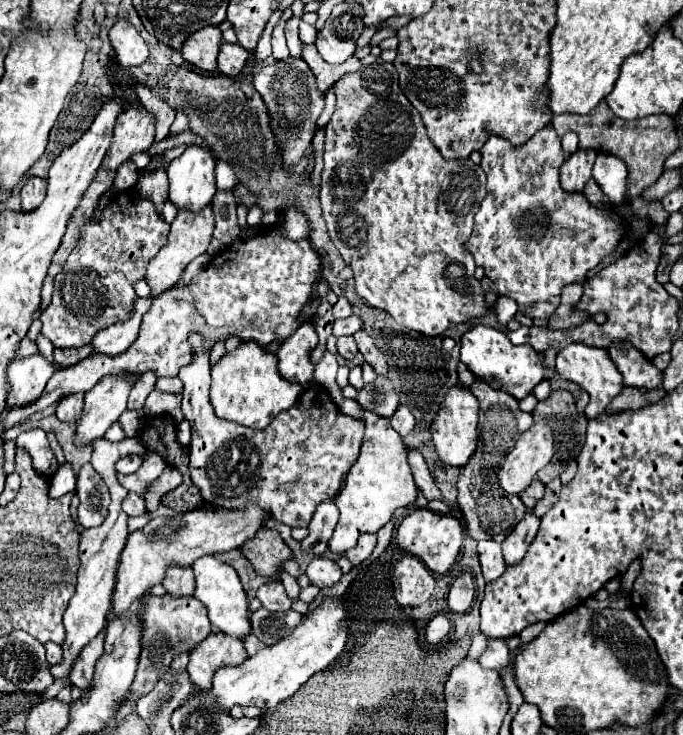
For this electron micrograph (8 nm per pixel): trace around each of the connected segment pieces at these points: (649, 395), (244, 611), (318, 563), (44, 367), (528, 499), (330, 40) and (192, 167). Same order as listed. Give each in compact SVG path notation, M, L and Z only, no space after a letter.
M624 386L622 392L616 396L616 400L606 408L608 414L614 414L614 412L620 412L628 406L644 406L644 404L652 404L652 402L658 402L666 392L662 388L654 388L654 390L638 390L638 388L630 388L630 386Z
M202 556L194 562L192 566L194 574L196 574L196 592L194 592L194 598L200 600L206 610L208 610L208 618L212 622L214 628L230 634L232 638L238 638L238 640L244 640L250 630L252 630L252 624L250 624L250 610L248 610L248 600L246 600L246 592L242 588L242 582L236 574L236 570L224 562L220 562L218 558L214 556Z
M316 556L306 568L306 576L310 578L310 584L316 588L330 588L340 582L342 570L334 560Z
M40 354L26 356L26 358L14 358L6 370L6 376L10 382L6 402L10 406L24 406L24 404L34 402L34 398L42 394L48 378L54 372L56 368L50 366L50 362L46 362L44 356Z
M534 480L534 482L520 494L520 498L522 498L524 506L526 506L528 510L532 510L532 508L536 506L536 502L542 498L542 494L544 494L544 484L542 484L540 480Z
M346 2L338 4L336 14L342 16L326 20L324 28L318 32L314 42L320 56L328 64L342 64L344 60L348 60L354 54L356 40L360 36L360 30L364 28L360 16L350 10Z
M190 144L168 166L170 180L170 202L178 208L190 208L192 212L200 212L206 204L210 204L216 192L216 160L212 152L204 146Z

